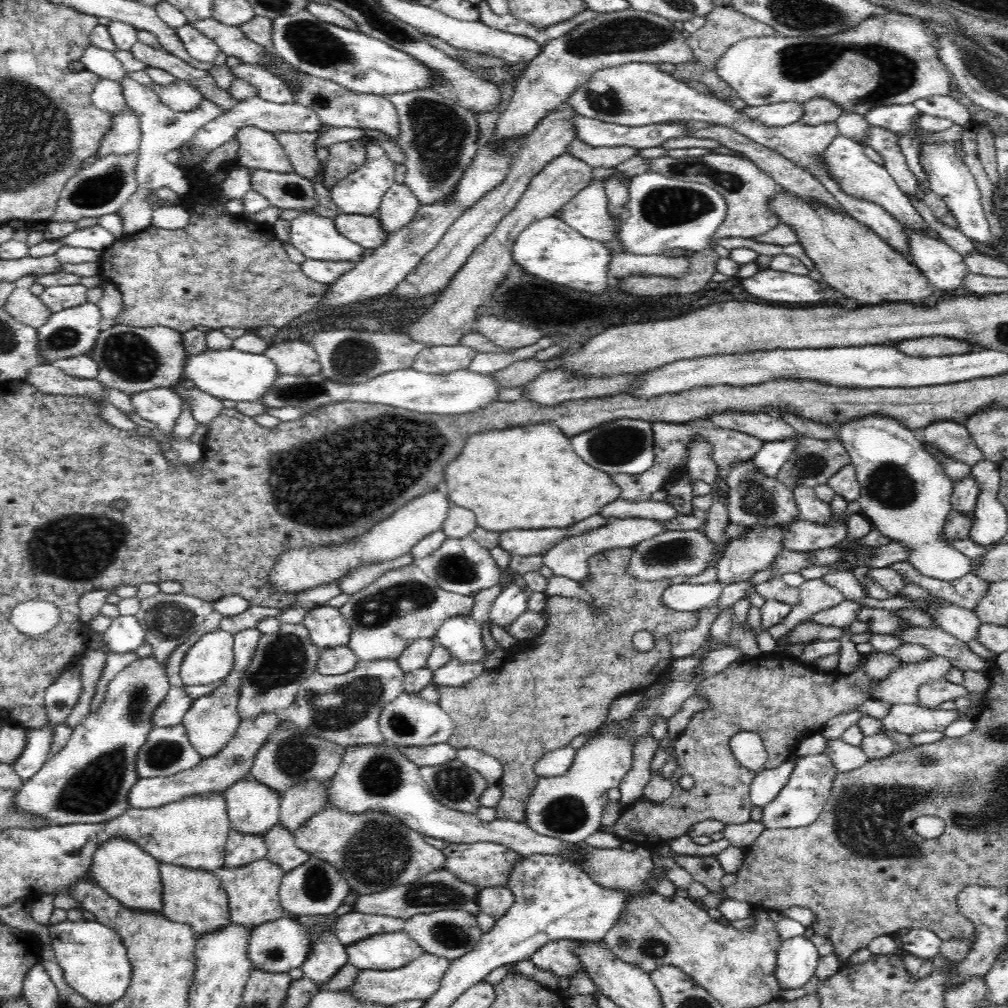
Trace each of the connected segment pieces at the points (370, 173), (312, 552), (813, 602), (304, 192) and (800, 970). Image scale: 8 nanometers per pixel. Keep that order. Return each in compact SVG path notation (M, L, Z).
M370 139L366 147L366 160L356 172L344 176L330 190L329 197L337 204L339 212L344 214L376 215L380 208L382 197L395 183L395 162L388 157L380 139Z
M435 489L406 502L402 508L398 508L386 520L378 522L364 536L360 536L356 542L285 550L269 572L267 582L275 592L299 593L316 588L320 584L328 584L328 582L336 582L336 580L340 582L342 576L354 568L400 558L400 556L408 554L422 538L442 528L450 506L443 489Z
M821 578L804 581L799 586L799 595L800 602L792 606L788 616L776 626L767 629L776 642L785 637L797 624L810 619L812 614L828 610L847 600L840 590L826 584Z
M248 168L252 175L254 191L263 194L271 206L280 210L308 212L318 206L318 195L314 183L298 173L284 174L261 168Z
M805 935L781 942L777 952L776 979L780 989L802 988L815 975L820 955L816 945Z

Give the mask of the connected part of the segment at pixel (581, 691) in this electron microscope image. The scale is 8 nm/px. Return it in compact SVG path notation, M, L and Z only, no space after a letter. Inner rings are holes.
M616 548L606 550L606 552L598 552L594 556L590 556L588 560L588 580L582 580L580 583L580 589L588 591L593 596L593 604L598 606L600 610L592 610L592 605L582 602L581 600L576 600L575 598L568 598L567 596L552 595L547 596L545 607L542 610L544 615L546 615L546 624L540 634L536 634L530 641L526 644L521 643L521 645L509 654L507 660L504 660L504 663L500 666L500 670L496 672L488 672L485 670L480 676L474 678L468 682L468 684L462 686L442 686L437 685L439 692L439 705L444 709L444 712L448 713L448 716L454 721L454 734L450 736L448 740L448 745L454 747L456 751L461 750L462 748L476 748L482 753L486 753L493 758L496 758L502 764L503 774L500 778L500 781L496 784L501 788L502 799L500 803L495 807L496 808L496 817L500 820L512 820L516 822L526 823L526 810L527 803L530 800L532 795L532 790L538 785L538 782L541 780L541 777L536 774L535 767L536 764L546 755L548 752L553 752L558 748L562 749L571 744L571 741L574 738L578 737L580 734L594 734L595 731L605 722L606 716L608 716L608 710L610 710L610 704L616 700L616 698L624 695L625 693L630 692L640 692L646 690L648 687L656 683L662 672L668 671L670 669L670 662L672 661L670 641L672 636L678 631L686 630L689 628L694 628L698 622L697 612L678 612L672 611L668 608L663 598L663 592L670 586L670 579L664 578L664 580L652 580L648 582L647 580L638 580L633 576L630 576L625 571L625 566L629 563L633 548ZM640 630L647 630L652 634L654 647L647 652L640 652L632 643L632 636Z

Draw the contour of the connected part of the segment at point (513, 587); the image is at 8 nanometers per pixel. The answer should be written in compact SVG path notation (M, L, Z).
M515 582L506 584L489 610L489 621L504 628L526 612L529 596Z

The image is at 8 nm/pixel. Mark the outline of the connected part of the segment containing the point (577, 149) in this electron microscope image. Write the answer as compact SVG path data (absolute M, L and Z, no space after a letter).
M574 139L565 150L592 168L617 168L618 164L639 154L639 148L630 146L616 146L614 148L594 148Z

